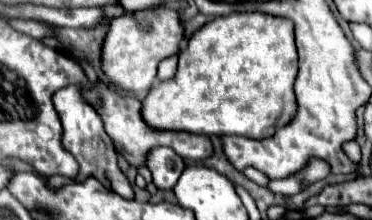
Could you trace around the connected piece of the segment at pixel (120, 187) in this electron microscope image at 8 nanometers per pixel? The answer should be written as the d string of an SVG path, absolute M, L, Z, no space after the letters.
M69 84L61 90L57 90L53 94L53 106L61 118L63 124L63 146L75 156L75 160L79 162L79 176L81 180L93 176L99 182L105 184L105 188L113 190L115 194L127 198L134 199L134 189L127 176L119 170L117 166L117 154L115 154L115 146L111 142L111 138L107 136L105 128L103 128L103 120L97 114L97 110L85 100L83 88L79 84Z

